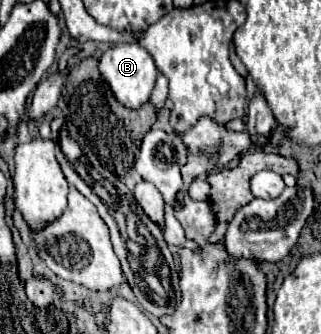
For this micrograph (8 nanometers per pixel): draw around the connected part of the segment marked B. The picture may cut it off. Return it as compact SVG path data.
M119 43L109 47L99 59L99 71L101 77L109 83L117 101L121 101L125 107L139 109L143 103L149 101L157 77L157 67L153 63L153 57L139 43Z

